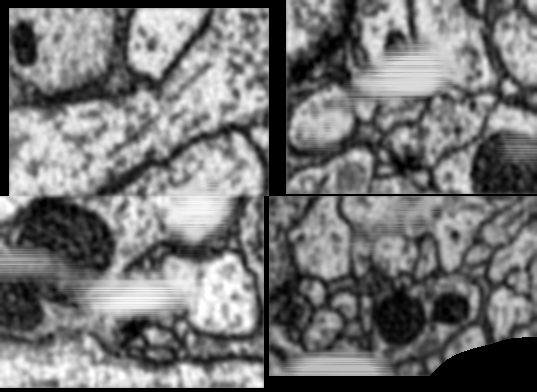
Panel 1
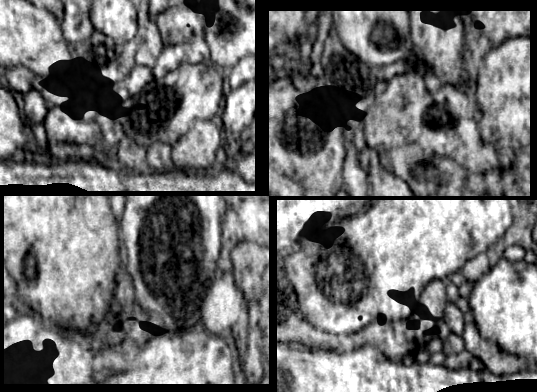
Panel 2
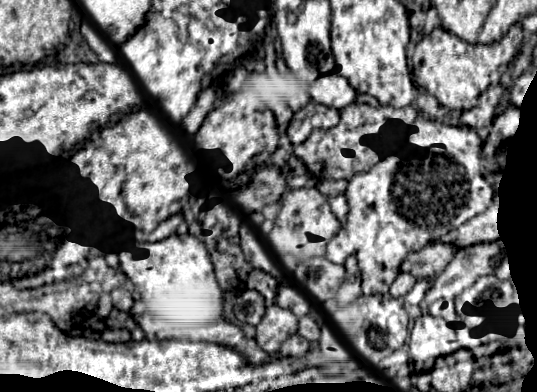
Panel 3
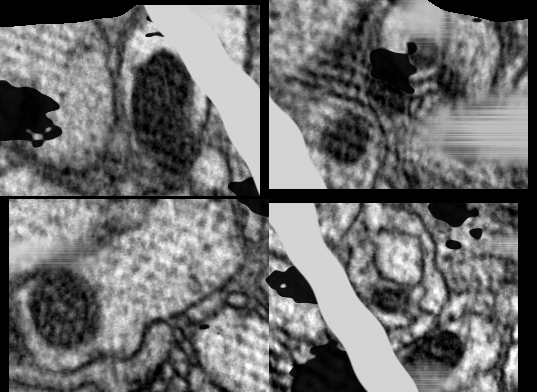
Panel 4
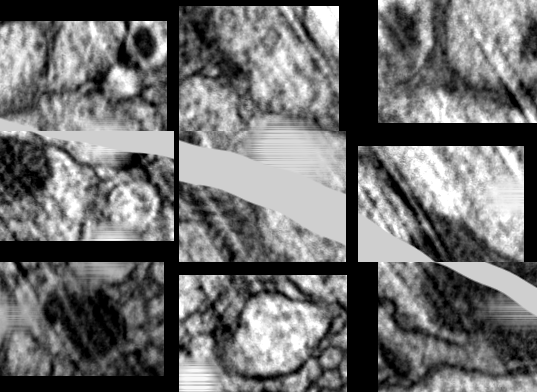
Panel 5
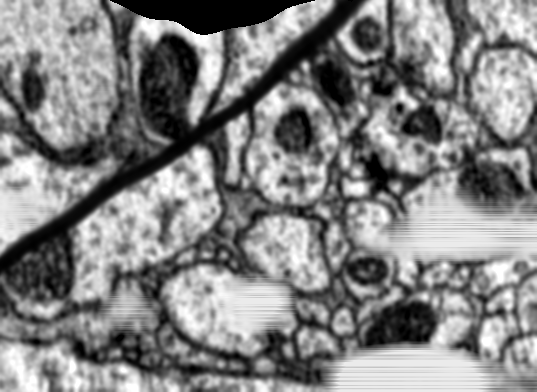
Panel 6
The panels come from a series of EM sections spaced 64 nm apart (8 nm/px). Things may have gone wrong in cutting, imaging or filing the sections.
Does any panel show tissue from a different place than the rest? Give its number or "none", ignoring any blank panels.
none

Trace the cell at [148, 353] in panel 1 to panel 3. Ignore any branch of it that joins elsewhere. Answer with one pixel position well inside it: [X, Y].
[114, 336]

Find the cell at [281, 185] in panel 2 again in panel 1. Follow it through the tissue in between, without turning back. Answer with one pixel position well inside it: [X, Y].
[327, 116]

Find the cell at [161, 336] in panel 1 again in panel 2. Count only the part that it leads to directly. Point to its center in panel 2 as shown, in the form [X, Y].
[453, 344]

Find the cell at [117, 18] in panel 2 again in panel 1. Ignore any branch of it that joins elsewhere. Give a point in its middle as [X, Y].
[373, 205]

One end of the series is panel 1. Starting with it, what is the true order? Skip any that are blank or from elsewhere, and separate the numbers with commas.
1, 3, 5, 6, 4, 2

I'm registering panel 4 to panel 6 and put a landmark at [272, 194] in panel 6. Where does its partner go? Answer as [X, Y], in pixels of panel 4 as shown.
[269, 242]

